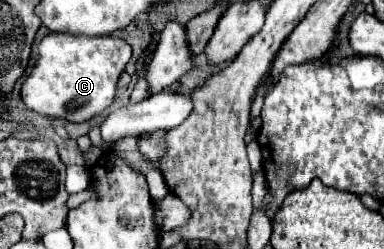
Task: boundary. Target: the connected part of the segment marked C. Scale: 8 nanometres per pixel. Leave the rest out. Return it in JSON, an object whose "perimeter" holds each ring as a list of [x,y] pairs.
{"perimeter":[[[47,34],[39,44],[37,62],[21,86],[21,98],[29,110],[35,110],[43,116],[65,118],[69,122],[83,122],[101,114],[115,98],[115,86],[119,74],[125,70],[125,64],[131,58],[131,46],[115,36],[69,36],[69,34]]]}

